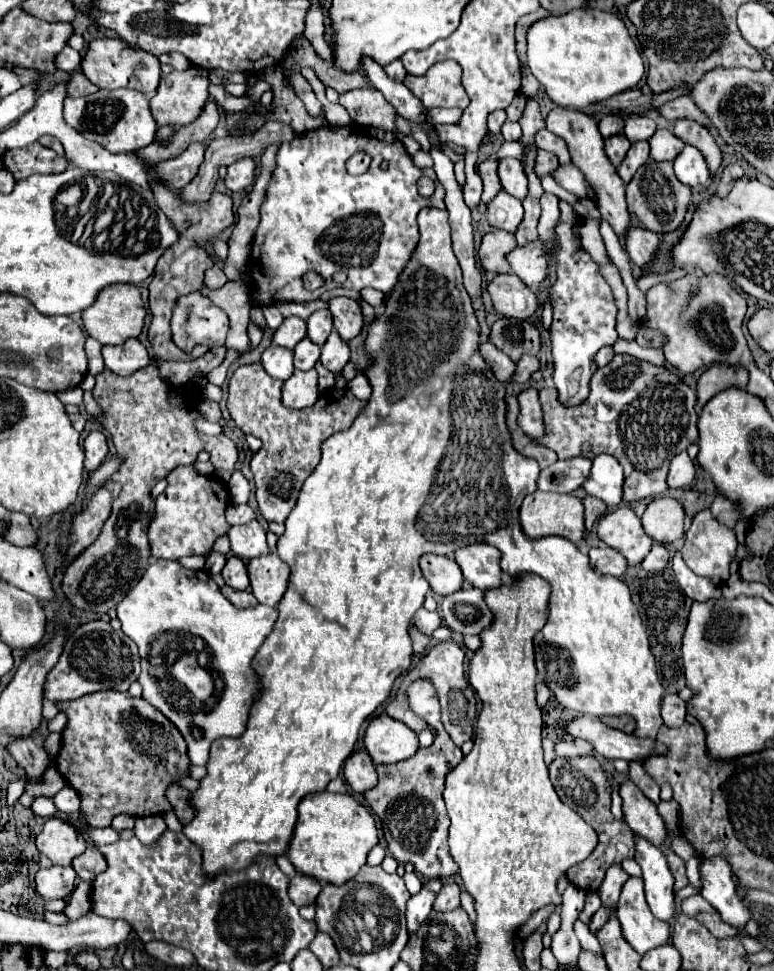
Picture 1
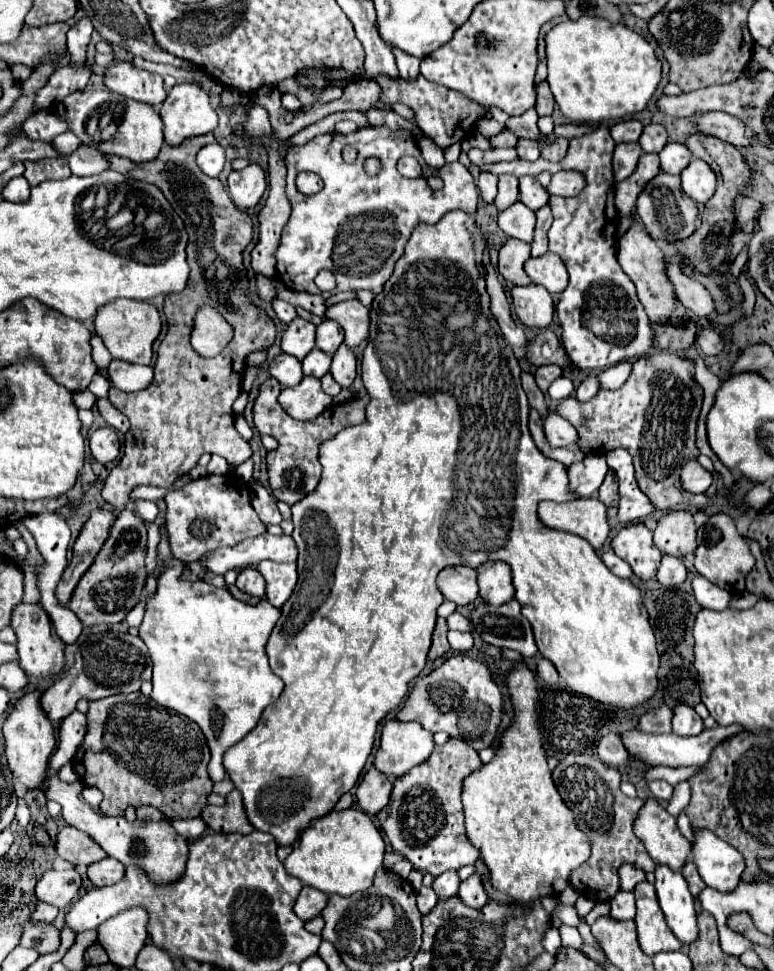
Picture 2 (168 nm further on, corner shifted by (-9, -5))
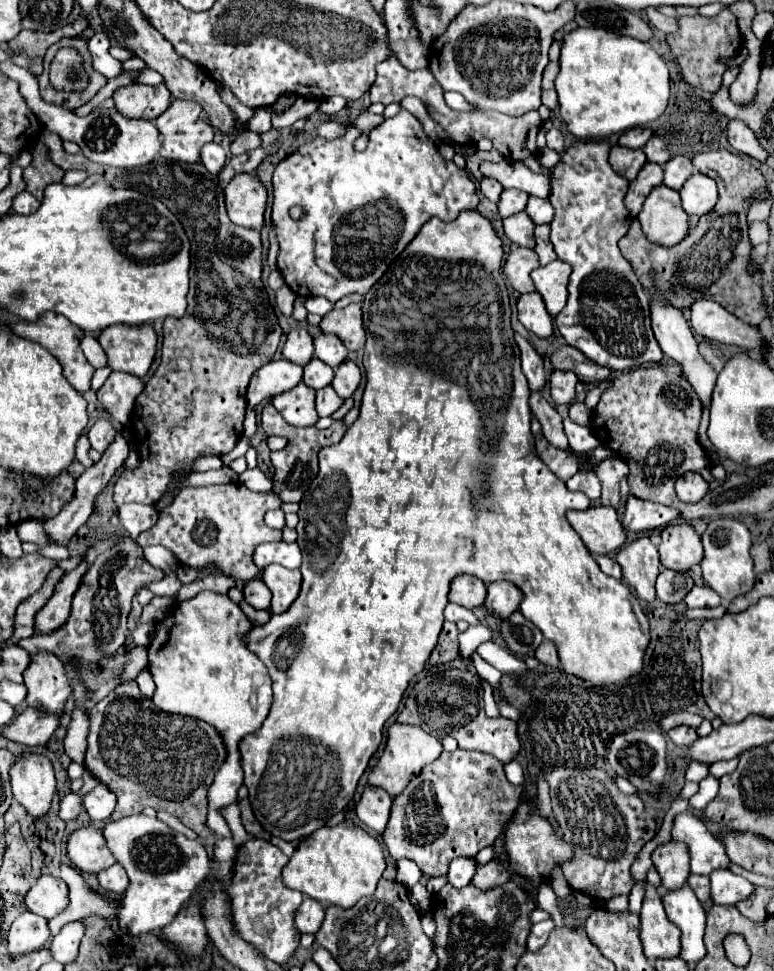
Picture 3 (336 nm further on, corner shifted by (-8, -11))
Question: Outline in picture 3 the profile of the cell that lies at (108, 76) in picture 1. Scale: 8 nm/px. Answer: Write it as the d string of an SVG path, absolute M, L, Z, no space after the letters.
M130 84L126 88L116 90L112 98L114 108L122 116L136 120L154 120L170 106L170 90L166 88L166 84Z

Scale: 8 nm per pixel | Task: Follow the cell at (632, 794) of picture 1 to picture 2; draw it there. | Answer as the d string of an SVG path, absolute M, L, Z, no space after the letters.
M655 798L645 800L635 818L633 830L657 864L665 864L671 870L681 870L687 862L691 844L679 832L677 820Z

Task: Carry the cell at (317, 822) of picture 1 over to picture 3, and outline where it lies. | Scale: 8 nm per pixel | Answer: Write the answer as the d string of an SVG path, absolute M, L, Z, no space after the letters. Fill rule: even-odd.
M344 820L334 828L318 828L310 836L302 838L296 846L290 862L282 870L284 884L292 890L298 890L310 898L304 898L300 904L294 924L300 934L316 934L324 920L322 906L340 906L352 908L360 898L370 896L376 890L378 880L386 868L382 846L376 838L372 838L364 828L356 826L352 820ZM318 902L320 904L318 904Z

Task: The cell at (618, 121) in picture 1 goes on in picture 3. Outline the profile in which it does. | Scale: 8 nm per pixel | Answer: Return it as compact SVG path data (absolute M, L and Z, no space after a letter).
M640 126L640 128L630 128L626 130L620 138L618 138L618 144L626 146L626 148L642 148L650 138L652 138L652 130L646 128L646 126Z

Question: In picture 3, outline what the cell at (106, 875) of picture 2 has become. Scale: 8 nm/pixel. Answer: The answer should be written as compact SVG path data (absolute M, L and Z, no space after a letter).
M114 864L106 870L102 870L98 874L98 882L104 890L112 892L112 894L124 894L126 888L128 888L128 876L126 876L126 870L120 866L120 864Z

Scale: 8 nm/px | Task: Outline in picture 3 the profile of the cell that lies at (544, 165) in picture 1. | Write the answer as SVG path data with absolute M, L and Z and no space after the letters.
M552 126L548 130L548 134L546 134L546 140L548 140L550 148L554 148L556 152L564 152L564 136L562 136L562 132L558 128Z

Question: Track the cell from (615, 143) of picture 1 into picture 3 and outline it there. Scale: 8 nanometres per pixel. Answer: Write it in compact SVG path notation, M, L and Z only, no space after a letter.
M614 144L610 148L608 162L614 168L614 172L624 176L626 180L634 180L638 176L640 168L646 164L646 154L642 150L632 150L632 148Z

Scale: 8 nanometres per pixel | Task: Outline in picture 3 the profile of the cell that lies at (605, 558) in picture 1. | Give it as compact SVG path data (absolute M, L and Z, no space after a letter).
M598 556L596 562L598 562L598 566L602 568L602 572L606 572L608 576L618 578L618 580L622 578L622 570L618 568L618 562L616 562L612 556Z

